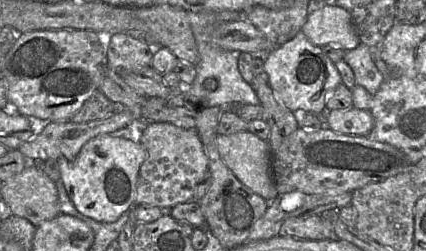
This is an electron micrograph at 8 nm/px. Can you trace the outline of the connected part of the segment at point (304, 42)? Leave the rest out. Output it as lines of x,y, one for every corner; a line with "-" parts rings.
301,30
291,40
264,55
264,69
274,98
296,114
320,114
327,110
328,95
342,83
335,63

